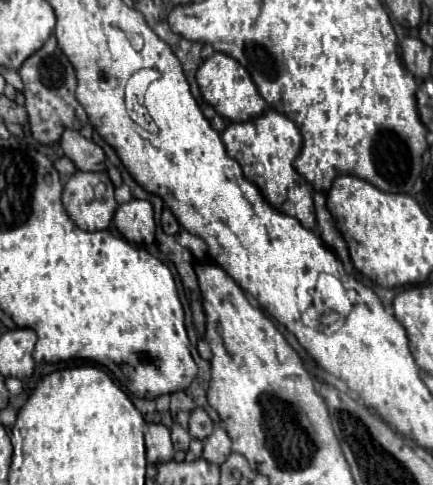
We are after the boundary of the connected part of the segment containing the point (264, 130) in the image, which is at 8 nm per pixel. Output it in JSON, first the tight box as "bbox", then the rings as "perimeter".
{"bbox":[222,109,316,229],"perimeter":[[[268,109],[256,119],[244,123],[230,123],[222,133],[222,141],[226,145],[228,155],[240,163],[244,177],[260,189],[266,203],[290,217],[296,217],[306,229],[314,227],[316,215],[312,203],[312,189],[308,181],[302,175],[298,175],[292,167],[302,147],[302,137],[294,121],[290,121],[286,115],[274,109]]]}

